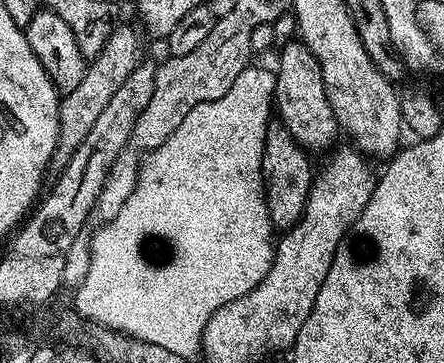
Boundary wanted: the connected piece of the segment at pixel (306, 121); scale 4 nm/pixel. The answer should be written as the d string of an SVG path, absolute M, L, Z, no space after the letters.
M300 40L287 43L277 58L275 73L277 75L275 108L277 112L281 112L282 125L287 127L306 151L314 152L313 150L321 150L329 145L332 147L333 137L339 134L337 117L331 108L331 100L327 100L323 72L311 48L305 46L305 43Z

